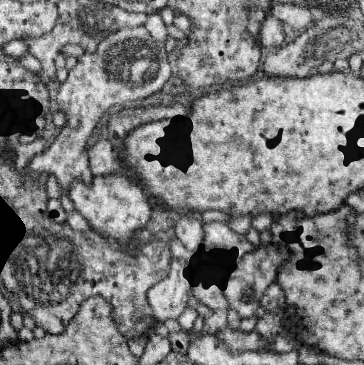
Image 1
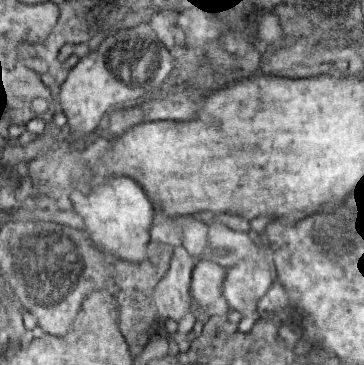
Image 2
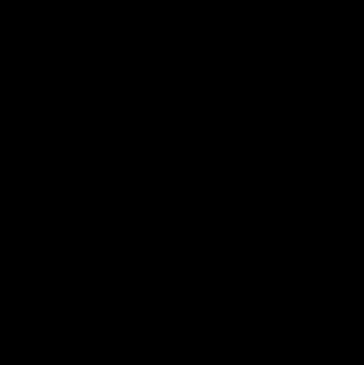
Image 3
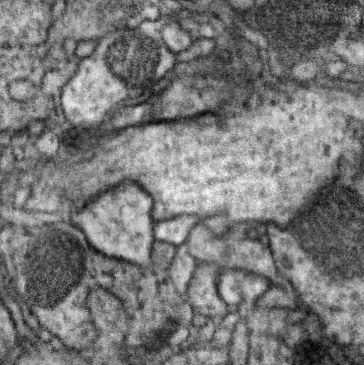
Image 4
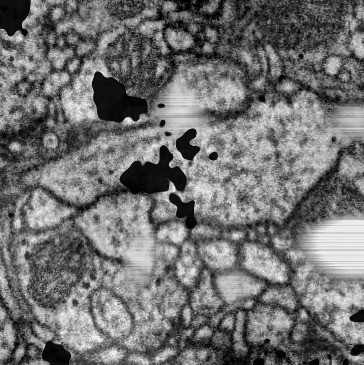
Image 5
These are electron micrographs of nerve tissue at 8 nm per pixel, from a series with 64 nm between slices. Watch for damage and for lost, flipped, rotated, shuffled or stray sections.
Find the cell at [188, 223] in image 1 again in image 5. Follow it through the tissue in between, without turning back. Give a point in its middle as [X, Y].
[221, 257]

